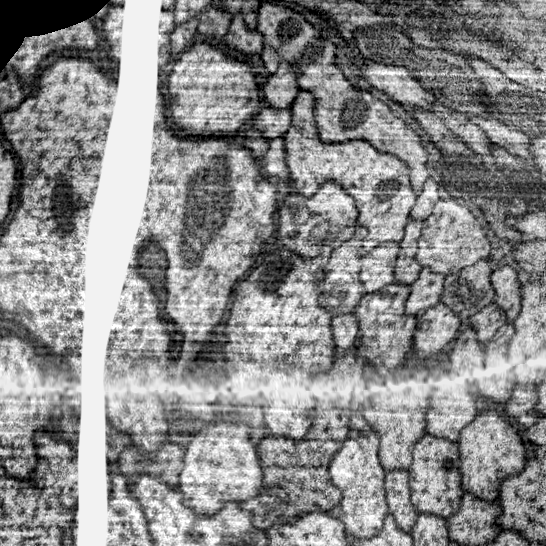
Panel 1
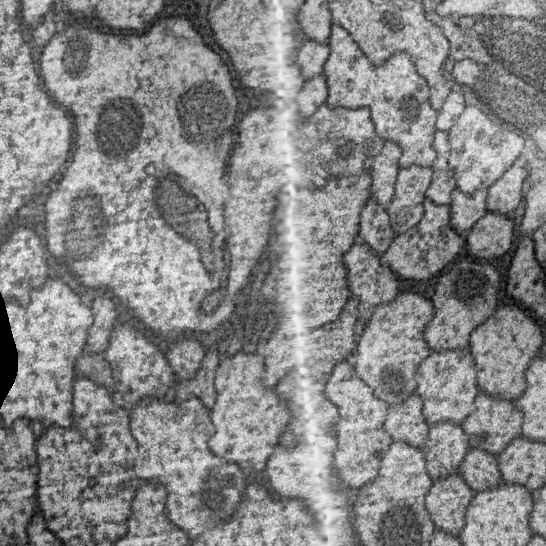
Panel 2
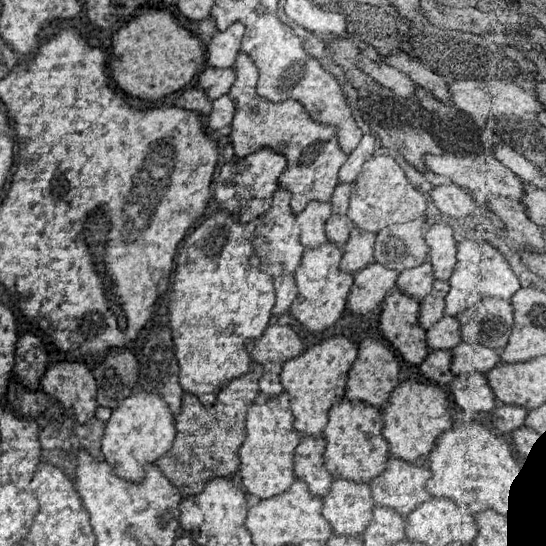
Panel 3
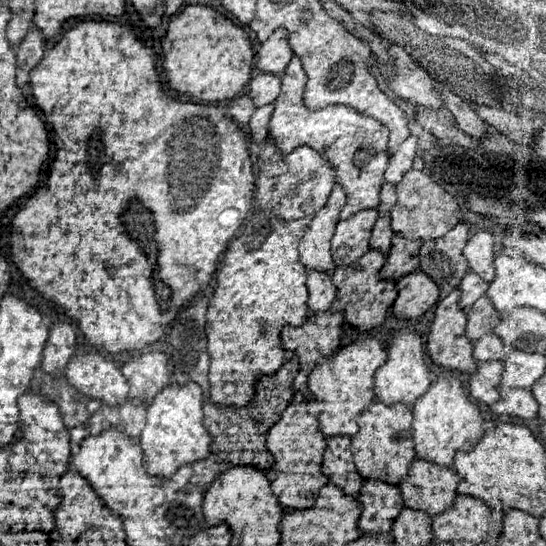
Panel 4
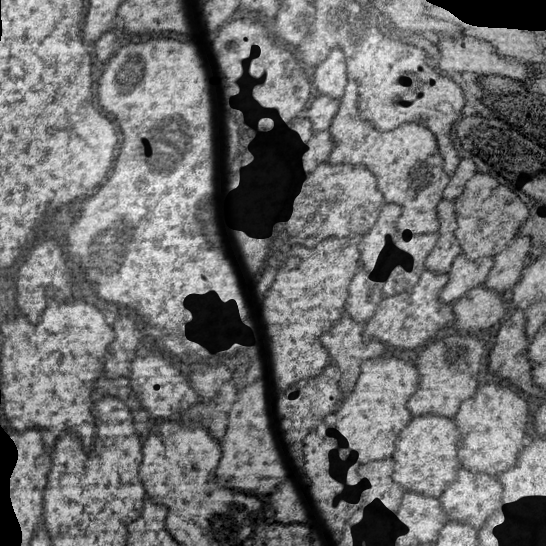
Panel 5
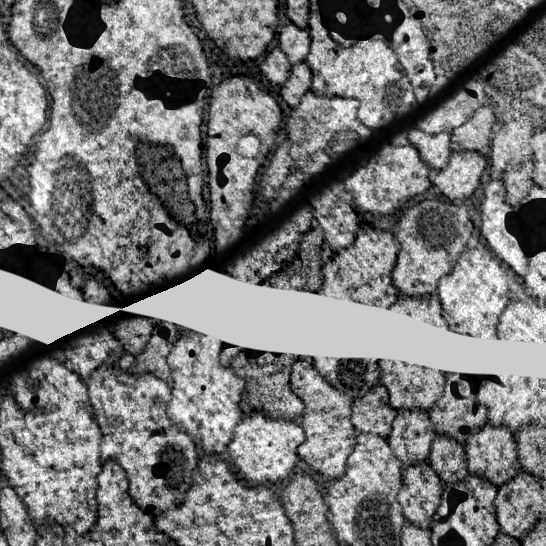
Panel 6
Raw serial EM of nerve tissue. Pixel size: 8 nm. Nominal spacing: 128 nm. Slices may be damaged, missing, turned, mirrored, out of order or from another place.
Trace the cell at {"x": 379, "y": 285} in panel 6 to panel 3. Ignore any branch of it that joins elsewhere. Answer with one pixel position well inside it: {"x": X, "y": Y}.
{"x": 316, "y": 381}

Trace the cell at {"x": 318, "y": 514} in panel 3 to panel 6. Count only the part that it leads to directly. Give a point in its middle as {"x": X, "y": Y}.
{"x": 366, "y": 512}

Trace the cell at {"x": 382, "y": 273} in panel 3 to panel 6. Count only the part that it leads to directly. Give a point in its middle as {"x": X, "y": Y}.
{"x": 460, "y": 179}

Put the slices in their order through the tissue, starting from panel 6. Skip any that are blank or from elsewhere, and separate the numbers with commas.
6, 2, 5, 4, 1, 3

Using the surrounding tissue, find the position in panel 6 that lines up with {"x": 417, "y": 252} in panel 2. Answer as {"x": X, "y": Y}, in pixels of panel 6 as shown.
{"x": 380, "y": 199}

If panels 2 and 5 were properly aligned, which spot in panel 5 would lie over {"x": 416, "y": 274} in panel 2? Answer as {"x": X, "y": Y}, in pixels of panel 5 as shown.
{"x": 403, "y": 329}

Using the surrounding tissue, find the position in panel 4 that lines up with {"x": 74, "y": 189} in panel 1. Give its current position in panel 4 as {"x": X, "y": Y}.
{"x": 105, "y": 169}

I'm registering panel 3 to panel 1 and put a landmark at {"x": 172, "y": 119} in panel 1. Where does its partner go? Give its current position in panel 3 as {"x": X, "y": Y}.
{"x": 123, "y": 68}

